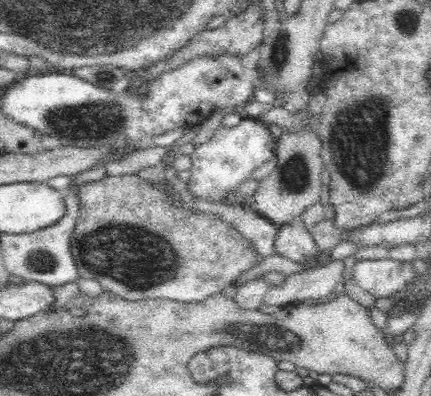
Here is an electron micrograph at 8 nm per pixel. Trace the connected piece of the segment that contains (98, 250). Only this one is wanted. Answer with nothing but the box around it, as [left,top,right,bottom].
[71,174,267,303]

